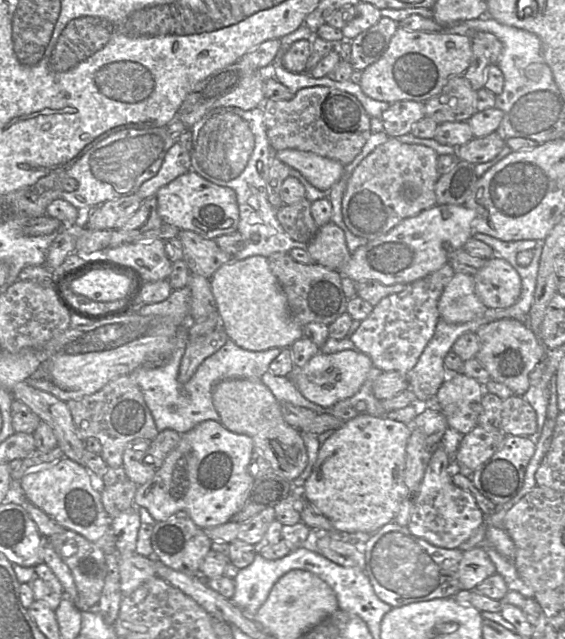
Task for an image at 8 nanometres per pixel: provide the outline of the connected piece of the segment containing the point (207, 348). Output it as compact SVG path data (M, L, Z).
M218 327L210 334L188 339L179 367L178 381L190 380L199 365L210 355L219 350L229 339L223 327Z

